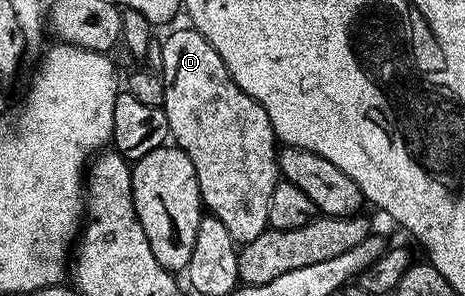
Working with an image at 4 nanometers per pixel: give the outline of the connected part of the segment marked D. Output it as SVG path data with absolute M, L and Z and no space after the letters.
M185 26L186 28L178 28L175 32L170 32L166 36L166 41L162 44L162 70L160 69L160 77L163 85L166 87L164 90L164 111L168 118L168 126L170 127L170 136L172 137L173 143L184 150L184 154L188 154L188 158L192 158L192 166L196 170L196 178L198 179L198 185L200 186L200 194L202 195L202 203L207 213L213 214L216 218L220 218L220 222L224 222L224 226L228 226L228 234L232 234L232 238L239 245L247 244L252 242L252 238L256 238L262 232L267 231L268 228L268 201L272 199L272 190L278 185L280 179L280 173L278 170L278 154L280 151L279 145L276 143L276 137L274 135L274 124L268 122L268 114L265 108L262 107L258 101L250 97L249 92L240 90L240 86L236 86L236 82L232 78L232 74L228 74L228 66L224 66L224 58L220 58L220 54L216 54L216 50L212 46L212 42L208 42L208 38L204 38L204 34L197 32L193 26Z

